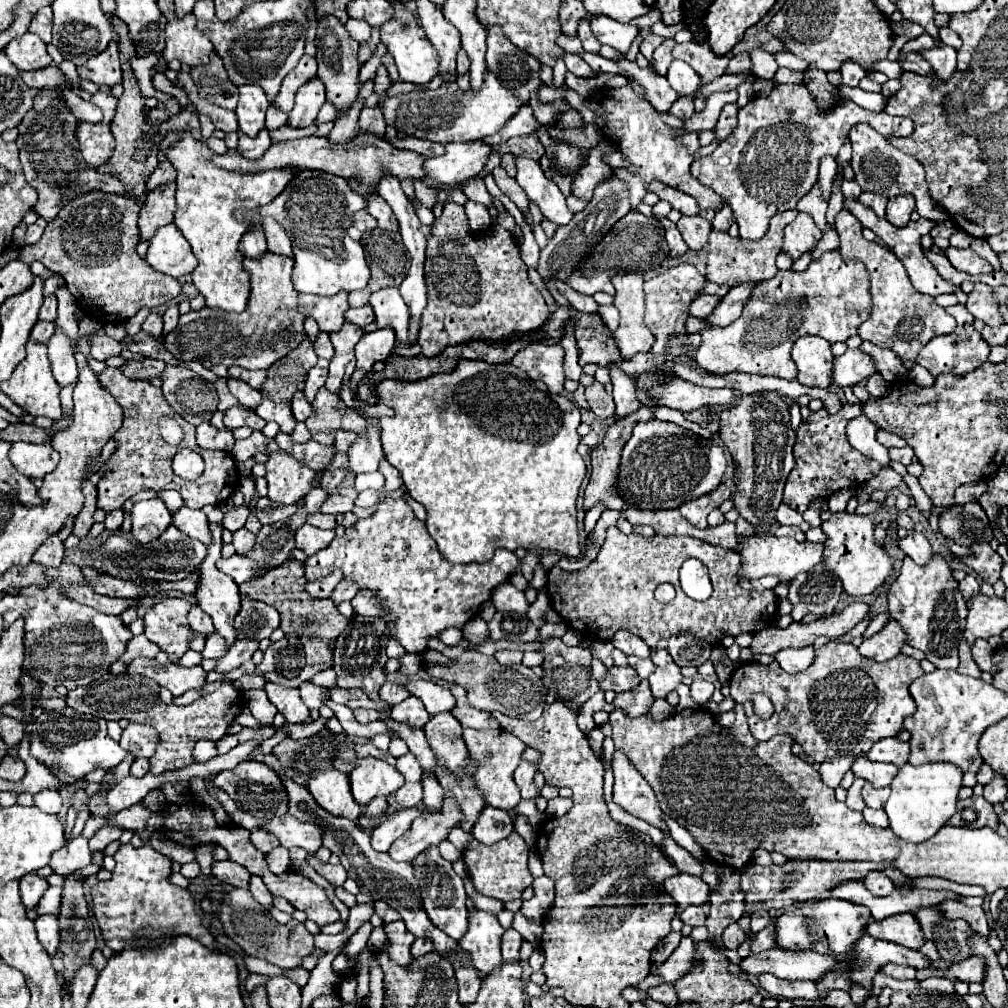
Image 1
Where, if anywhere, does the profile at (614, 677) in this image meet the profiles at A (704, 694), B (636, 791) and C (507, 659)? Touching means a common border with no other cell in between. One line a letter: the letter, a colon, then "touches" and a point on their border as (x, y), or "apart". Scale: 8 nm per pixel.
A: apart
B: apart
C: apart

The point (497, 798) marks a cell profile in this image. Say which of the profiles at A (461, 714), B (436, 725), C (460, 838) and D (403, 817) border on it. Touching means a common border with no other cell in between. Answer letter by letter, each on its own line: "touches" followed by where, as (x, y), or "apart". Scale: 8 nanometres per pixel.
A: touches (480, 729)
B: touches (466, 747)
C: apart
D: apart

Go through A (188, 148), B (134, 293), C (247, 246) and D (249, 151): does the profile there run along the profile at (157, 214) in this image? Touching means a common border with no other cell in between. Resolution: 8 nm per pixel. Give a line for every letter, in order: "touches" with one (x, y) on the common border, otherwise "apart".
A: touches (175, 202)
B: touches (136, 223)
C: apart
D: apart

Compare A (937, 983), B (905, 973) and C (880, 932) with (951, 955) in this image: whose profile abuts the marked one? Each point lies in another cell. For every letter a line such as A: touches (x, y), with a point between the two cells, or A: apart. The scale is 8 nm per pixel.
A: apart
B: apart
C: touches (919, 926)

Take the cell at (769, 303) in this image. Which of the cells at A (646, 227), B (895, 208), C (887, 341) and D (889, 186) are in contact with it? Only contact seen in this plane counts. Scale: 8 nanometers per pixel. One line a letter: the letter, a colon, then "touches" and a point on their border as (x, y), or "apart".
A: apart
B: apart
C: touches (869, 284)
D: apart

